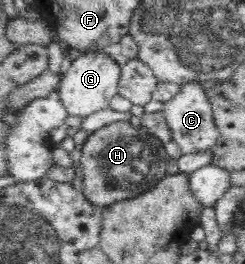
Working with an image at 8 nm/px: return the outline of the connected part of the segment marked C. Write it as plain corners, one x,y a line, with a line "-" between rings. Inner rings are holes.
190,80
180,84
176,96
172,96
163,105
166,122
172,131
172,137
182,151
182,154
202,154
213,152
214,146
220,140
220,131
213,119
212,103
206,94
206,88
199,80

